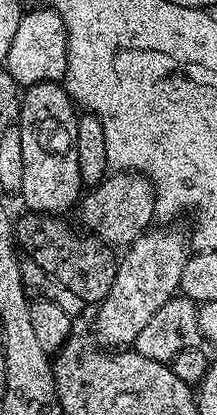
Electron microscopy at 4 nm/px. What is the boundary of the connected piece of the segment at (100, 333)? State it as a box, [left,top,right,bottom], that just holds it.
[95,230,190,350]

